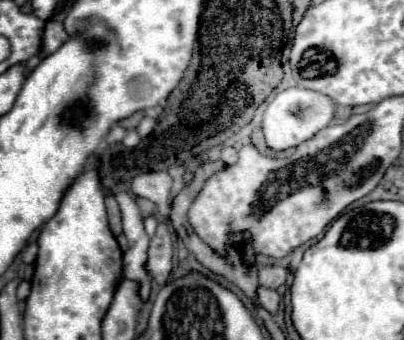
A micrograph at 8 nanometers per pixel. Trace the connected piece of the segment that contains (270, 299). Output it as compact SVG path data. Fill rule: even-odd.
M259 288L257 298L261 302L263 308L267 308L271 314L277 314L279 304L281 304L281 296L277 294L277 290L269 290L269 288Z

